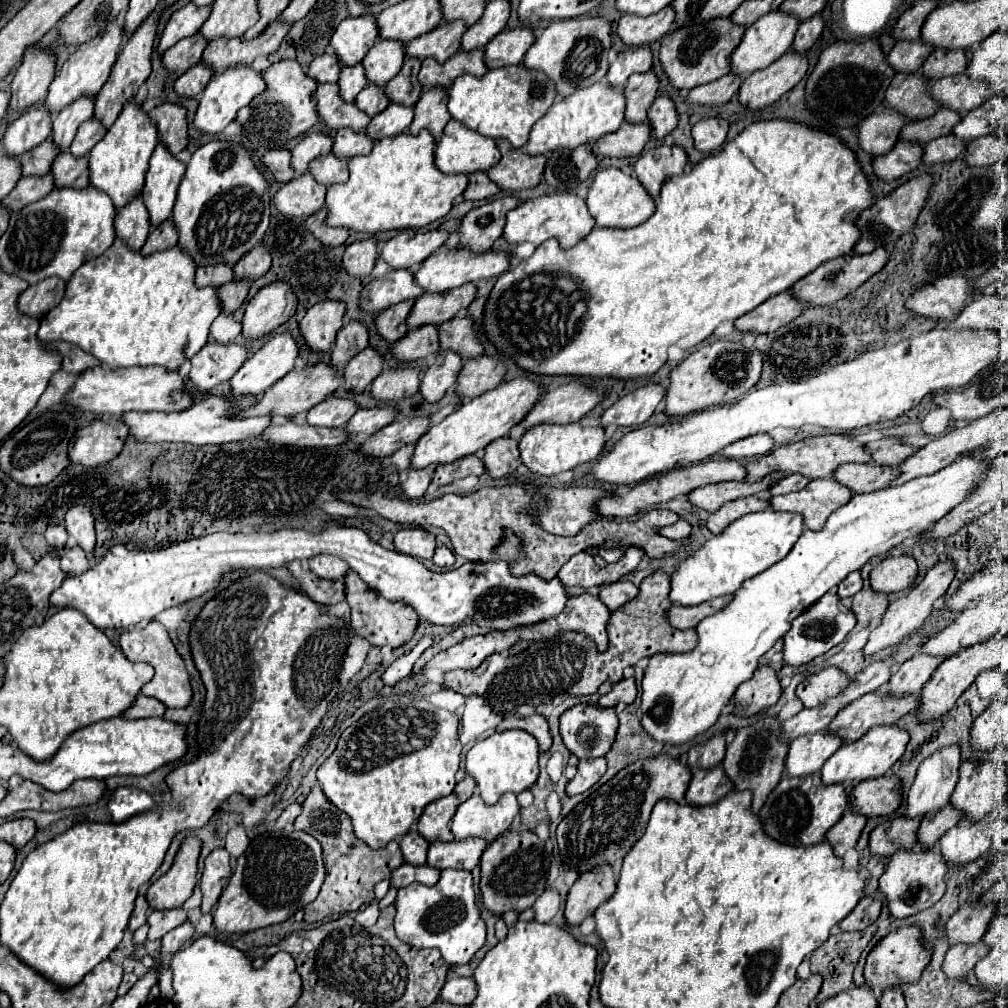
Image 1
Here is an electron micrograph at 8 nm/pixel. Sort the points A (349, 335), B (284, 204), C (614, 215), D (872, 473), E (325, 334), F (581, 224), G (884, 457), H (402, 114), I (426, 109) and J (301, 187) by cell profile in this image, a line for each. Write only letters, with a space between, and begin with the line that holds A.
A
B J
C
D
E
F
G
H
I

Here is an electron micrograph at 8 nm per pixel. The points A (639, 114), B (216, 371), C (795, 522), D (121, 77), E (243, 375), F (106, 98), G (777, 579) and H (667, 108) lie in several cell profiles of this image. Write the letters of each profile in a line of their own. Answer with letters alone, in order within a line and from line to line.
A
B
C
D F
E
G
H

